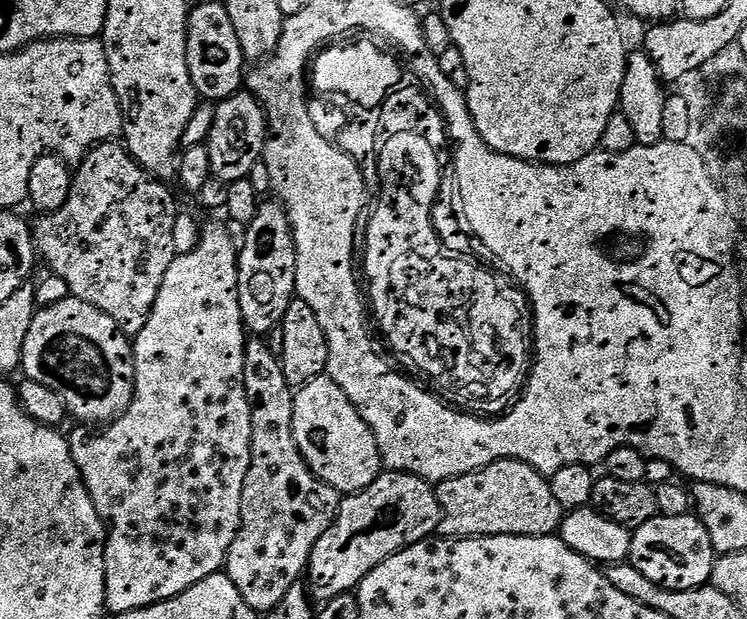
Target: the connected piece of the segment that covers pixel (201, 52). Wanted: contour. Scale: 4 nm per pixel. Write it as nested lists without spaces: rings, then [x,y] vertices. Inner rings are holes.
[[[223,2],[200,4],[188,13],[188,41],[186,58],[190,66],[190,78],[196,87],[197,97],[208,102],[219,102],[241,91],[246,84],[244,51],[234,34],[234,22],[230,22],[228,8]]]

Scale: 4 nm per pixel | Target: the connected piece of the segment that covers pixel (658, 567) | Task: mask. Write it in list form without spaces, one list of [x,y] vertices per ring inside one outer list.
[[[694,514],[682,518],[670,518],[657,515],[646,522],[646,526],[632,532],[630,546],[630,563],[650,582],[662,586],[666,590],[681,592],[705,587],[712,579],[712,567],[715,566],[718,553],[710,542],[710,534],[706,534],[706,526]]]

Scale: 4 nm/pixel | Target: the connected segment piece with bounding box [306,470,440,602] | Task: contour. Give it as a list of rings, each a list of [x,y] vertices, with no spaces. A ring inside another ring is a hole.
[[[381,471],[380,476],[366,490],[345,495],[336,512],[336,520],[318,538],[314,550],[308,559],[306,569],[306,584],[310,589],[313,601],[327,602],[340,596],[344,592],[359,589],[360,583],[386,558],[398,554],[403,548],[414,546],[418,542],[429,539],[440,526],[440,503],[436,497],[436,489],[422,476],[415,476],[409,472]]]

